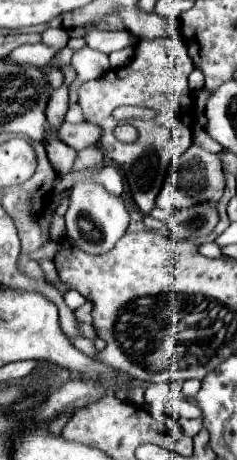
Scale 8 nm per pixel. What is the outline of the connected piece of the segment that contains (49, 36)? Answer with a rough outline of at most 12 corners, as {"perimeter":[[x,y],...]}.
{"perimeter":[[47,29],[41,33],[41,43],[67,47],[69,33],[65,29]]}

